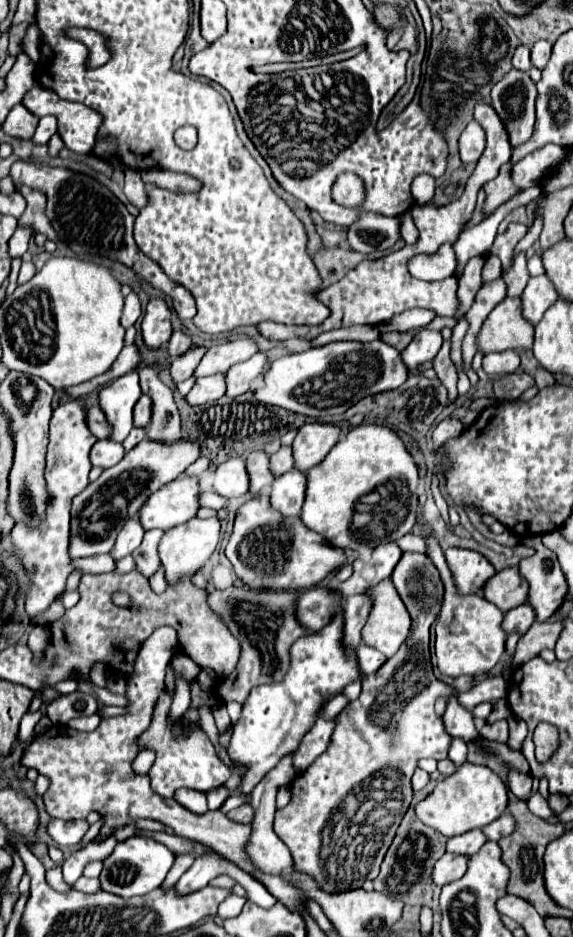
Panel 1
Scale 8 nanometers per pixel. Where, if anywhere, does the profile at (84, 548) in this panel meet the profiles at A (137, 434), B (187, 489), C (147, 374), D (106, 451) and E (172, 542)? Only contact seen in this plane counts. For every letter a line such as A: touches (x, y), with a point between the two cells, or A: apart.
A: touches (136, 444)
B: touches (160, 488)
C: touches (163, 441)
D: touches (115, 463)
E: apart

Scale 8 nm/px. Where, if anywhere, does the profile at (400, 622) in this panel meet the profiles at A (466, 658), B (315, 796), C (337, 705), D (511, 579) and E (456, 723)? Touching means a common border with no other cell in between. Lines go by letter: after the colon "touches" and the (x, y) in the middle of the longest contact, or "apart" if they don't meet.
A: apart
B: touches (408, 613)
C: apart
D: apart
E: apart

